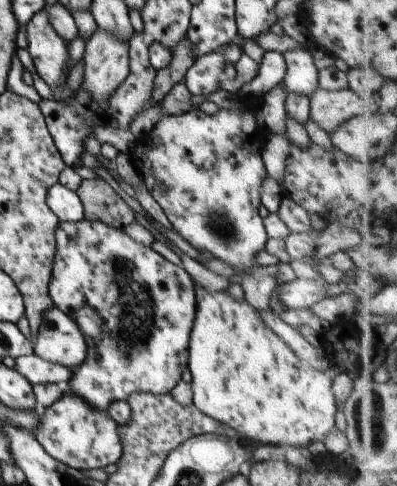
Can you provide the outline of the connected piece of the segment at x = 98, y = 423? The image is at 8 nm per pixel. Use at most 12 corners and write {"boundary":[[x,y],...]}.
{"boundary":[[66,391],[33,432],[76,470],[117,464],[123,446],[110,415]]}

